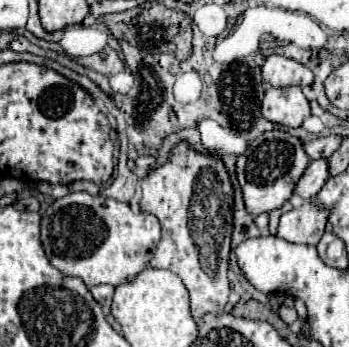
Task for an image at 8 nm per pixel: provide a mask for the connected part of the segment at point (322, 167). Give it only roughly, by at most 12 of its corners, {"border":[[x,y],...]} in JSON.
{"border":[[326,159],[310,161],[294,195],[312,199],[328,179]]}

